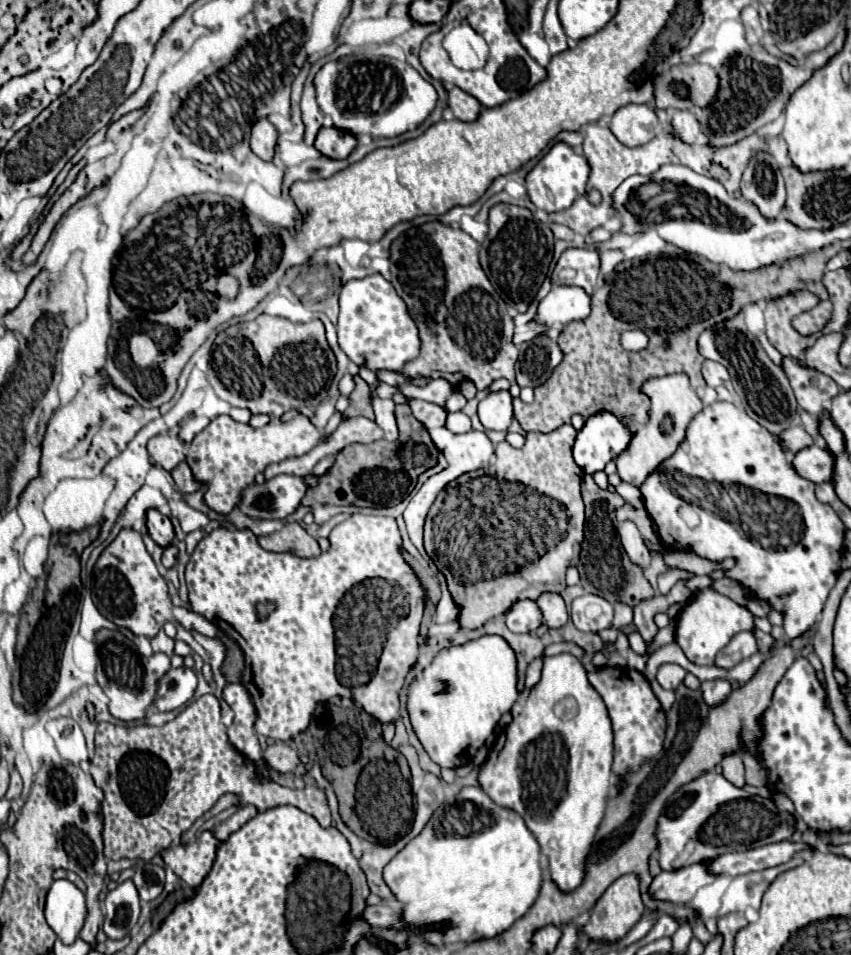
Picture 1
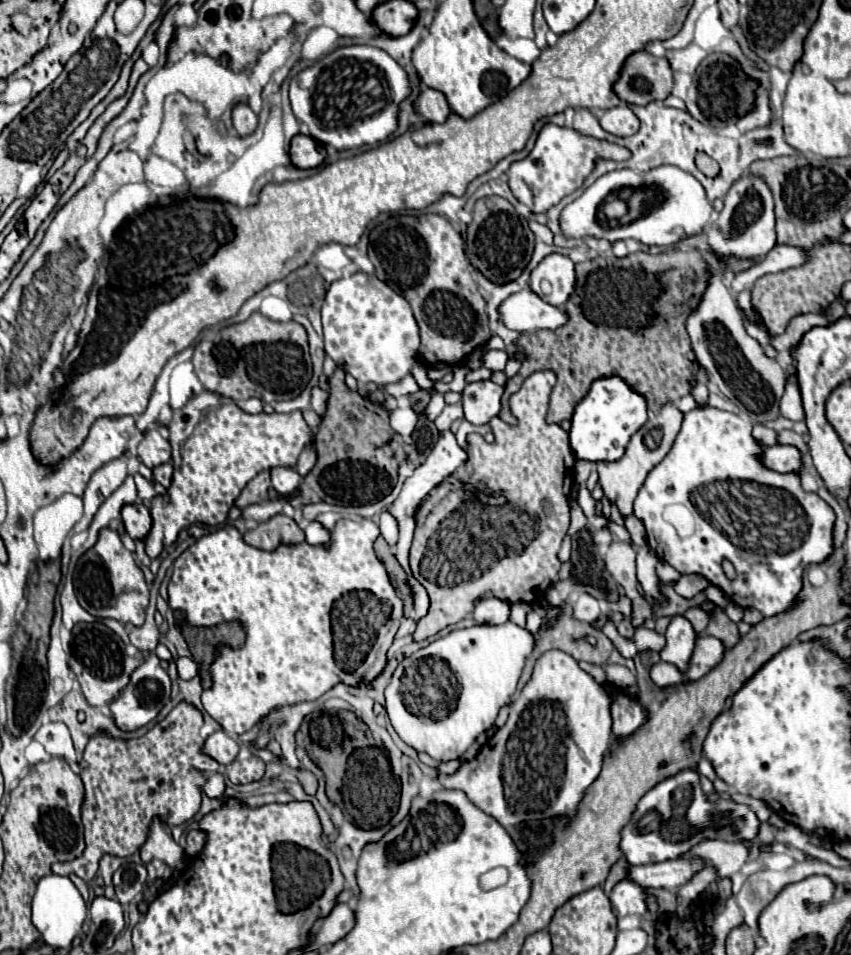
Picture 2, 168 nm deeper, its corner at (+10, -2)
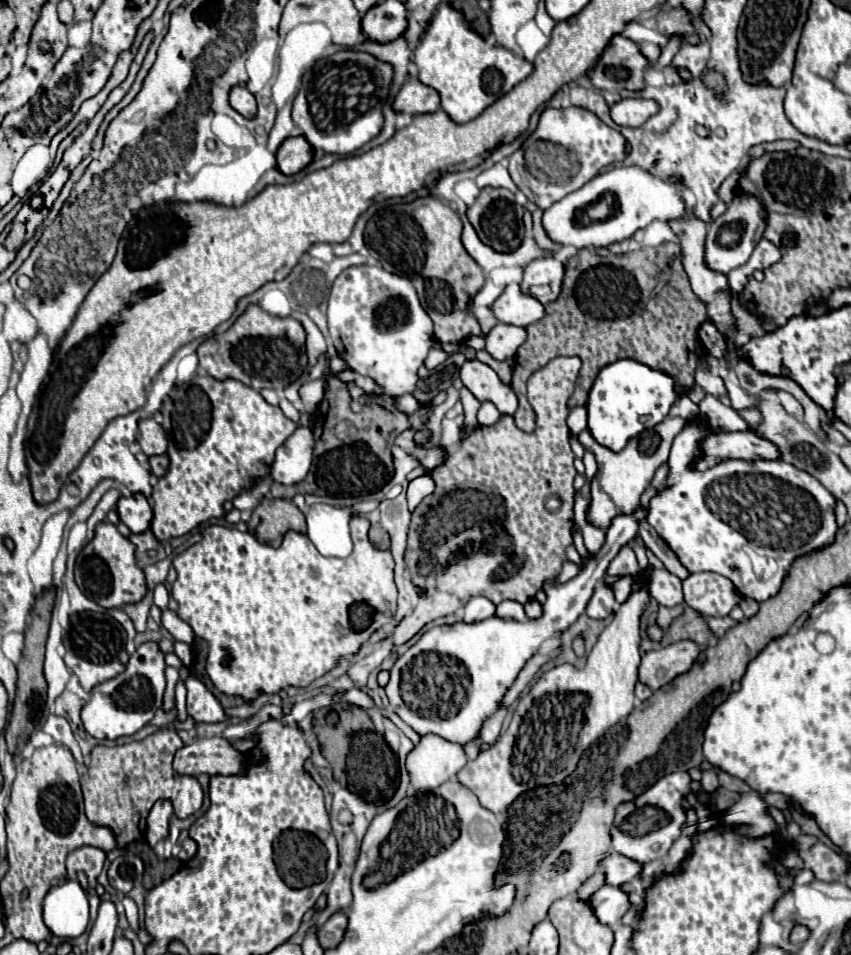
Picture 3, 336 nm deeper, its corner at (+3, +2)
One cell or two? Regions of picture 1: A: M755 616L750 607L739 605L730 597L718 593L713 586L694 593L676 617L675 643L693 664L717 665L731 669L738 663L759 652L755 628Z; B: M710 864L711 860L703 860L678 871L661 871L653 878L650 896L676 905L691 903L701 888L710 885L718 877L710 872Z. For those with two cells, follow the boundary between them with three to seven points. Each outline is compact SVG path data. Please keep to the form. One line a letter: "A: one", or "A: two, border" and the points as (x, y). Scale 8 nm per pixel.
A: two, border (752, 630), (744, 629), (739, 631), (715, 655), (715, 664)
B: one

